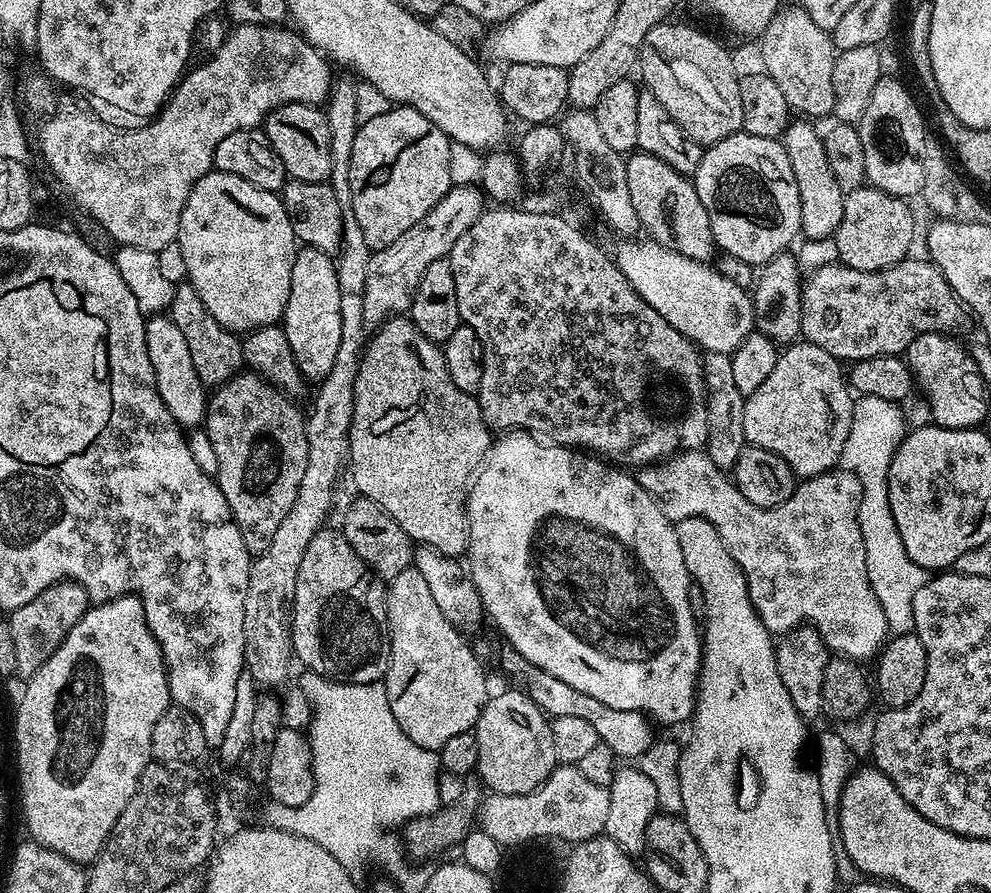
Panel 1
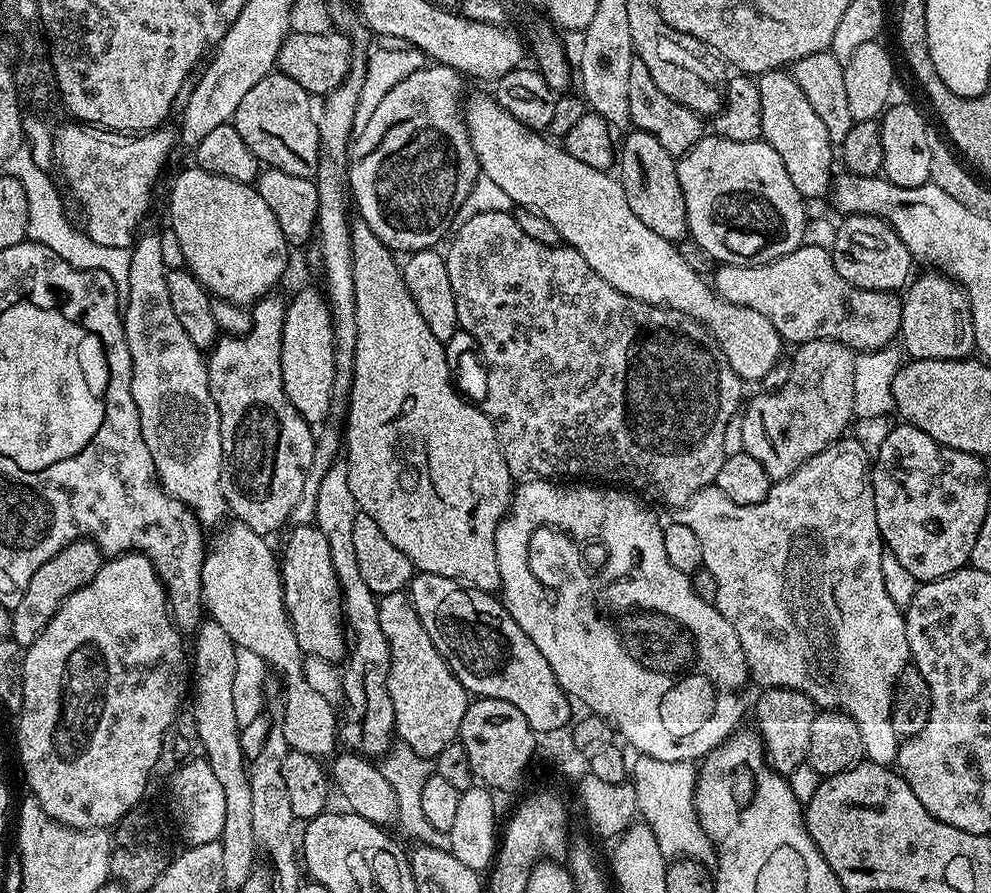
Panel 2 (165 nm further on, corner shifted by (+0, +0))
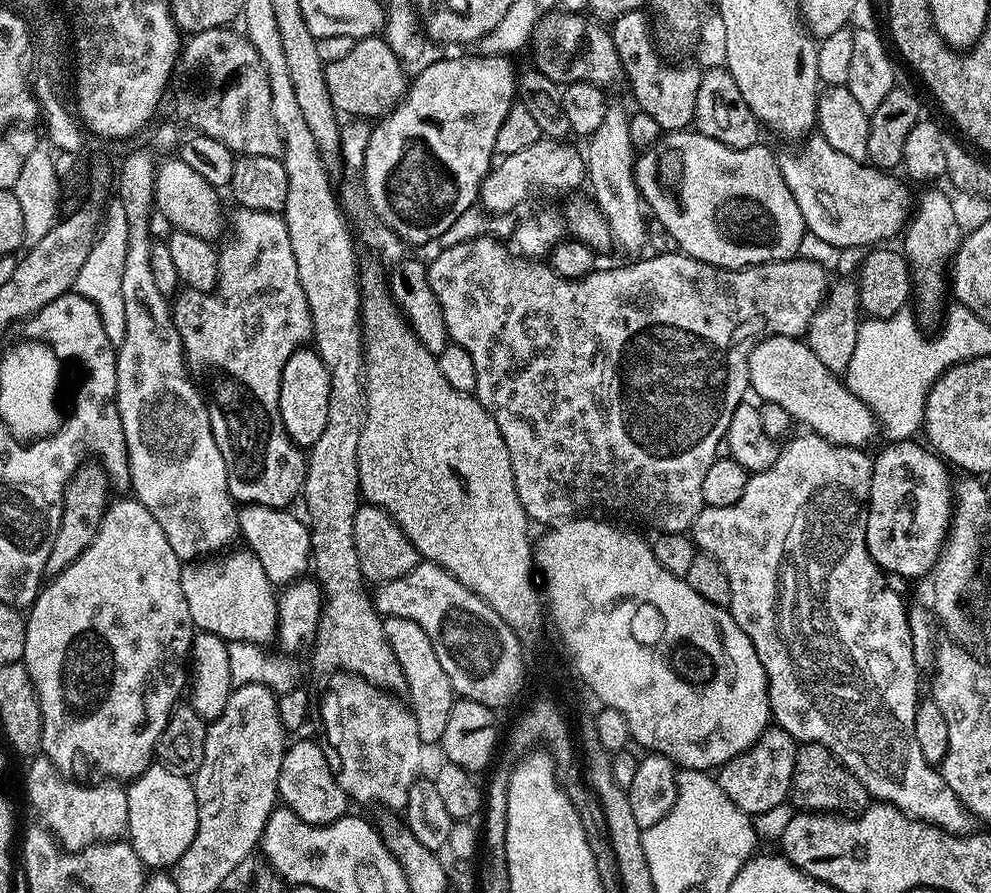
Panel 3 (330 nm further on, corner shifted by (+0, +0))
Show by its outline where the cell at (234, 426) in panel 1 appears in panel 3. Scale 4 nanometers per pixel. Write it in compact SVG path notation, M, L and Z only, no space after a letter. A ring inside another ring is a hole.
M239 206L233 207L232 220L230 216L230 232L232 237L223 245L219 245L220 261L218 262L218 282L211 292L194 290L185 287L175 293L171 301L174 326L182 338L184 347L184 362L188 366L188 374L196 381L205 404L208 405L210 414L210 430L214 434L214 442L218 442L218 450L222 450L222 458L226 462L226 474L228 475L228 489L233 500L241 505L257 504L258 506L270 506L271 508L288 508L291 500L301 495L304 491L304 475L308 473L306 456L301 449L286 434L286 426L282 426L282 414L278 406L280 397L280 383L282 382L282 370L286 362L290 362L290 356L298 349L305 347L313 339L310 306L307 305L306 294L303 293L302 283L298 278L298 265L294 260L293 247L290 244L290 233L283 215L279 212L267 212L266 210L250 210Z

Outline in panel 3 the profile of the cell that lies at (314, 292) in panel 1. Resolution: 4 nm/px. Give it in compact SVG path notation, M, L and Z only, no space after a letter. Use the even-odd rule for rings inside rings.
M315 347L298 349L290 356L290 362L286 362L282 370L278 406L288 437L297 448L311 450L322 435L322 430L326 430L326 410L330 410L330 374Z

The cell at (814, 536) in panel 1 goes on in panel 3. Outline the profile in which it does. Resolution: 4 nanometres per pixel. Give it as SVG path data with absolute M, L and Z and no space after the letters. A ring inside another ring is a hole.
M815 434L793 435L788 445L780 448L780 457L761 472L753 472L746 482L746 490L734 506L705 506L692 523L690 535L693 544L701 553L710 555L729 579L730 598L727 609L732 613L734 622L750 638L754 650L758 650L758 662L762 662L762 670L766 670L768 679L768 701L772 707L771 719L786 734L793 736L800 744L821 744L826 746L837 758L866 786L869 797L873 801L892 804L900 808L914 820L922 820L926 824L935 824L943 832L968 834L973 831L974 817L967 812L954 790L946 786L939 771L922 758L922 750L918 746L918 738L914 738L914 714L920 692L920 678L914 662L914 650L910 638L910 622L908 608L904 604L904 596L895 592L888 585L888 576L870 558L870 550L866 546L866 518L868 517L868 495L872 481L873 457L867 456L864 448L851 448L842 444L831 444L826 438Z

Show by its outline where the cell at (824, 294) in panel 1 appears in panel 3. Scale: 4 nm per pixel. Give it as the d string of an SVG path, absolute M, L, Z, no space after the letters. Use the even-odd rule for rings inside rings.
M485 234L475 236L473 240L462 242L458 246L439 249L435 254L436 257L430 260L428 264L428 277L430 278L430 290L434 290L434 298L438 298L438 306L442 306L442 318L446 318L446 330L448 339L451 343L462 346L470 353L470 358L474 358L474 370L478 374L476 391L474 393L476 400L489 414L498 422L498 430L502 430L502 438L506 442L506 450L510 450L510 462L514 470L514 486L518 490L518 498L522 502L525 514L528 515L529 521L536 520L543 526L552 526L557 522L563 522L569 518L580 518L585 514L592 514L597 508L597 513L608 514L604 512L629 512L632 516L641 516L650 527L656 528L657 533L661 532L682 532L687 533L691 529L692 523L698 518L698 514L705 508L705 502L702 498L702 481L706 479L706 470L710 470L712 463L717 460L715 451L719 439L727 437L730 418L739 404L745 403L749 395L748 387L748 355L753 344L765 336L794 336L803 337L810 326L810 318L820 309L820 303L824 300L824 294L828 290L830 276L822 265L818 262L812 262L801 258L790 260L776 260L772 264L756 264L753 268L716 268L712 264L707 264L701 260L696 260L692 256L686 256L683 252L677 250L672 253L662 253L660 255L648 254L643 258L637 259L633 268L608 268L605 272L593 270L588 275L583 276L580 280L567 280L561 276L556 276L554 270L548 267L547 263L541 262L536 258L517 258L510 251L507 243L499 244L495 240L495 235Z

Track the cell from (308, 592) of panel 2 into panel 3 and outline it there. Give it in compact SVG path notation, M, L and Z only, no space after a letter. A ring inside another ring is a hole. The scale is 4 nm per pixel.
M246 504L239 509L240 514L240 536L246 548L257 556L266 572L266 578L273 586L287 586L296 583L309 571L312 559L312 533L309 525L303 519L292 513L288 508L271 508L270 506L258 506L257 504Z

